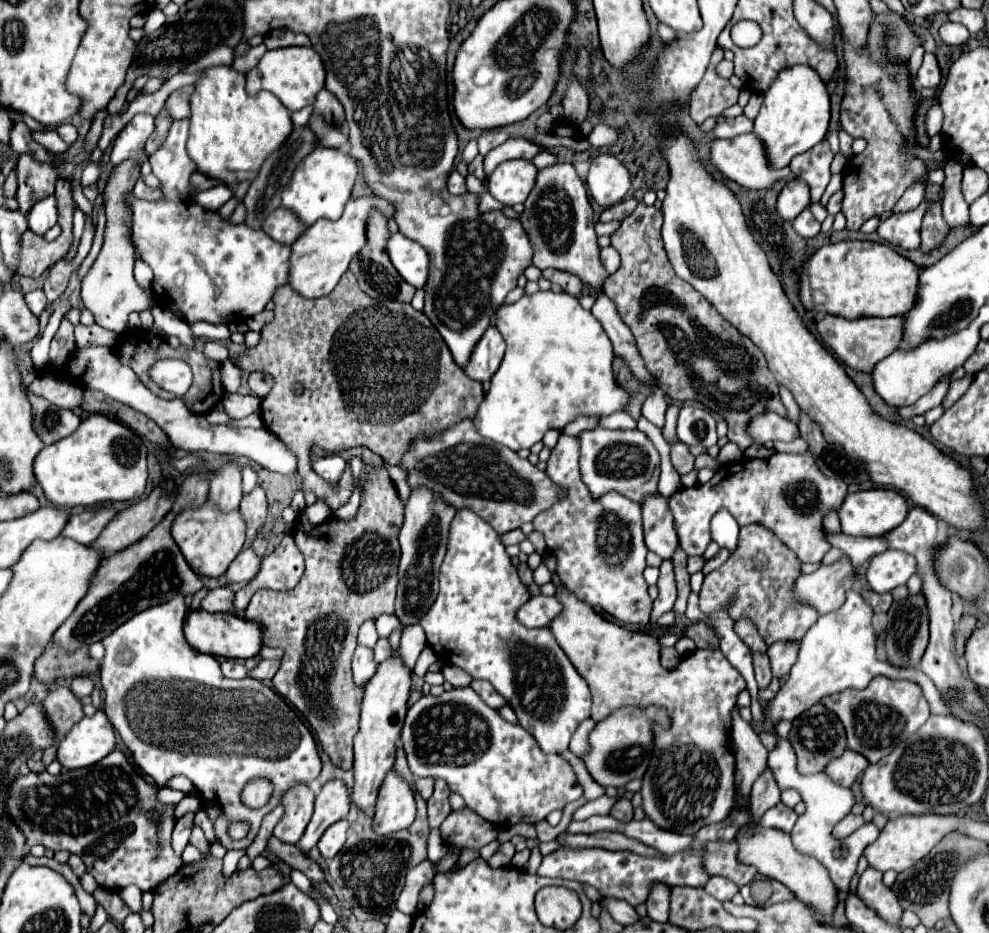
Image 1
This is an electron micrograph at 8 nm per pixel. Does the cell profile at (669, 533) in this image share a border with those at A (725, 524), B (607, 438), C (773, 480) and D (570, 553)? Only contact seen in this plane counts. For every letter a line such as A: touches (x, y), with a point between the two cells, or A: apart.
A: apart
B: touches (649, 495)
C: touches (673, 522)
D: touches (642, 529)

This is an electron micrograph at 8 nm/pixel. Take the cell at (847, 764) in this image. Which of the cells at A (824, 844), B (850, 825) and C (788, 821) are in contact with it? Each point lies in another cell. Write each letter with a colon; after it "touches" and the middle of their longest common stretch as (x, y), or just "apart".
A: touches (834, 781)
B: apart
C: apart

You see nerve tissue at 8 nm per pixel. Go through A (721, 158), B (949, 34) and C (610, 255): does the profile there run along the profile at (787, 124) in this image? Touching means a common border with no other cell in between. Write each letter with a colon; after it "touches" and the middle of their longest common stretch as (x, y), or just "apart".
A: touches (766, 153)
B: apart
C: apart

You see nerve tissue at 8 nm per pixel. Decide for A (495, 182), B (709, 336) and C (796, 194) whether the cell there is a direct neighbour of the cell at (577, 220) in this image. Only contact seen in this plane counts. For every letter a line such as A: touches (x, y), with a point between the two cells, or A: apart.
A: touches (533, 187)
B: touches (604, 281)
C: apart

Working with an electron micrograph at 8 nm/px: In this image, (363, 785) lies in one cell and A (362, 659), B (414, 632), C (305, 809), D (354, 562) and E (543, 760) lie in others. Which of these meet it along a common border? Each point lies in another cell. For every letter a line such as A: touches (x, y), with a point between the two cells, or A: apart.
A: touches (372, 675)
B: touches (403, 660)
C: apart
D: touches (358, 728)
E: touches (403, 724)

